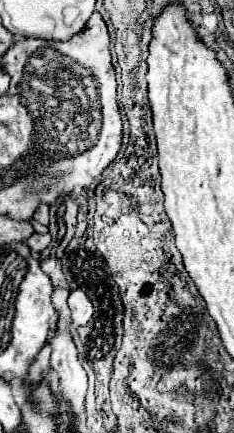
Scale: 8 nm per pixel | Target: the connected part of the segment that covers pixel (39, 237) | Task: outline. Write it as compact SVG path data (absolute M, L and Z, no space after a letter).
M32 234L28 240L26 240L32 256L38 256L48 244L50 244L50 234Z

